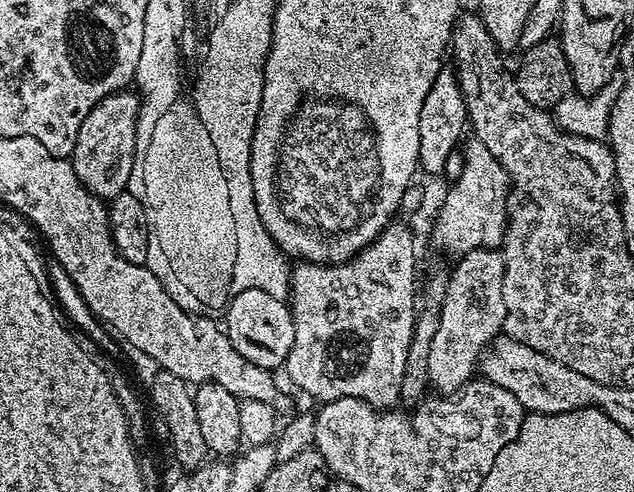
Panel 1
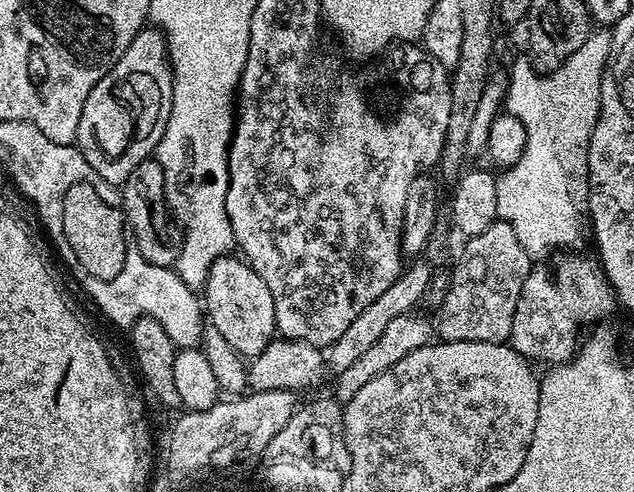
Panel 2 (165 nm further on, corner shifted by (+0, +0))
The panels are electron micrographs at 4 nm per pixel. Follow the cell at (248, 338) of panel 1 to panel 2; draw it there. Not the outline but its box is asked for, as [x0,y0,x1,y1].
[202,254,277,358]

